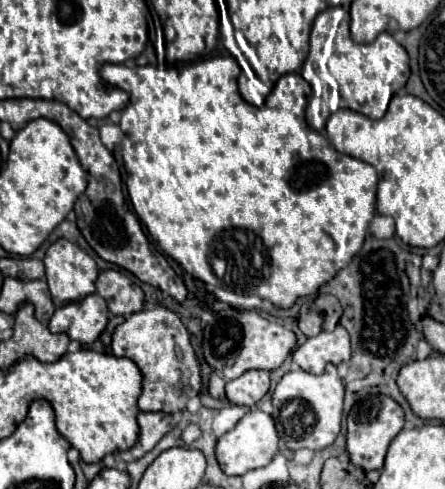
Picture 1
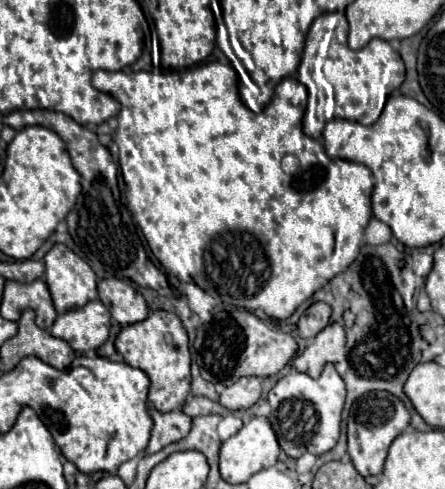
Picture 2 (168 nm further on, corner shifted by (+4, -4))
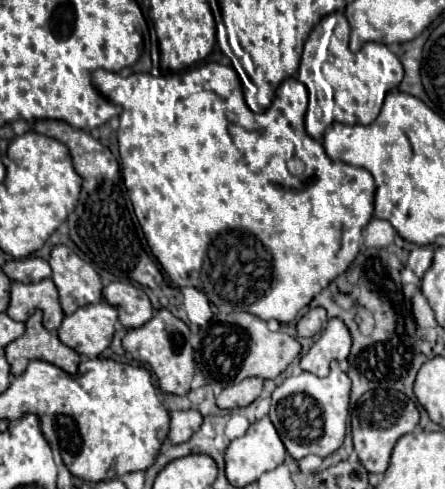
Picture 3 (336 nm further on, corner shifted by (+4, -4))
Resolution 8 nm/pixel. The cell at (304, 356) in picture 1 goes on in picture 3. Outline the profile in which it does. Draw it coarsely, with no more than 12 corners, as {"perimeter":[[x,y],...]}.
{"perimeter":[[331,318],[299,366],[327,376],[351,350],[349,328]]}

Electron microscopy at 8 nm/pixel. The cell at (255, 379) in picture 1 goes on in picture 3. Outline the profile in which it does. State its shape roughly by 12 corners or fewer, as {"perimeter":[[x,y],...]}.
{"perimeter":[[261,378],[223,388],[217,406],[249,406],[263,390]]}

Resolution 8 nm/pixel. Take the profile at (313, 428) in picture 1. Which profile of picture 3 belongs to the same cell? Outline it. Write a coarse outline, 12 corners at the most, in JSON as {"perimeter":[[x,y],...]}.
{"perimeter":[[301,372],[269,418],[295,460],[343,444],[351,380]]}

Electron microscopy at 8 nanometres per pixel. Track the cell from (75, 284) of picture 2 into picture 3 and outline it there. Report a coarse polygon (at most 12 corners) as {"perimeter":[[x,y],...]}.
{"perimeter":[[71,248],[49,258],[65,314],[101,302],[101,278]]}

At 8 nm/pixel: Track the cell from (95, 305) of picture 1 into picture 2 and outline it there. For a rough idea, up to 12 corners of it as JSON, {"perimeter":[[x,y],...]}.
{"perimeter":[[99,300],[59,314],[51,334],[73,350],[109,338],[109,310]]}

